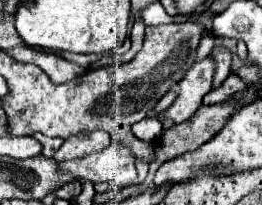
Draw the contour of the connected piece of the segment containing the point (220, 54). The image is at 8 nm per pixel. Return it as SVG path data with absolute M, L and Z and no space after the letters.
M214 47L210 57L216 63L214 79L212 79L212 89L218 89L226 81L226 77L232 73L232 53L226 47Z

